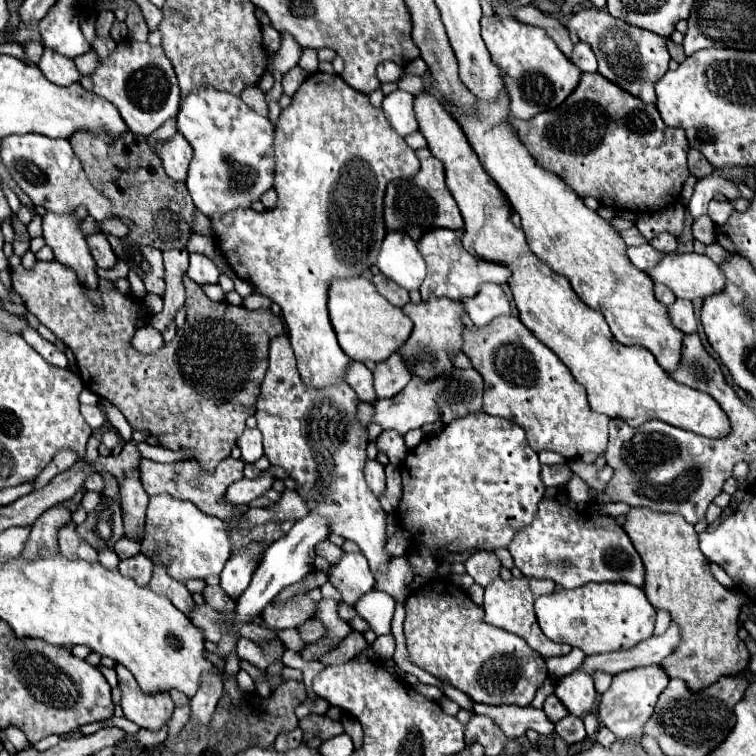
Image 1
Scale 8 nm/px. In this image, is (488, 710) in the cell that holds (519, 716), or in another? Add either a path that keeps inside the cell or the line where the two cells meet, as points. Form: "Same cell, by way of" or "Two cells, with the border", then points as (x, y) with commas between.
Same cell, by way of (503, 710)

